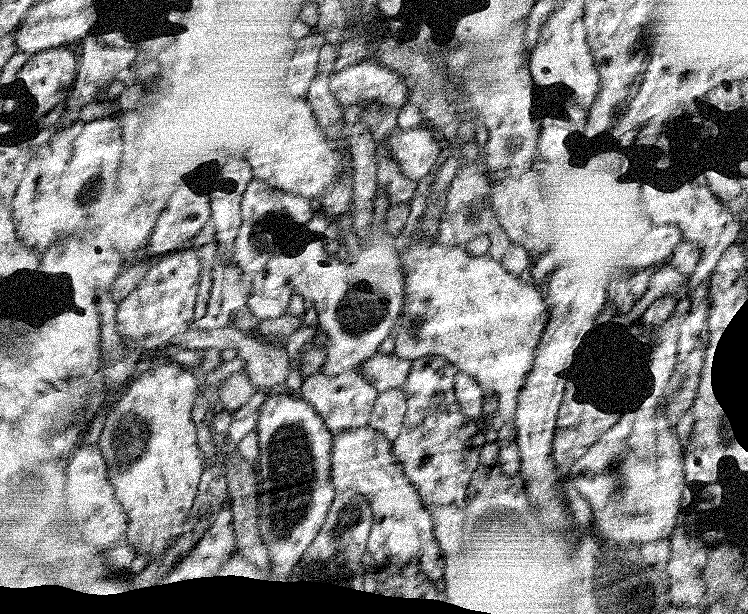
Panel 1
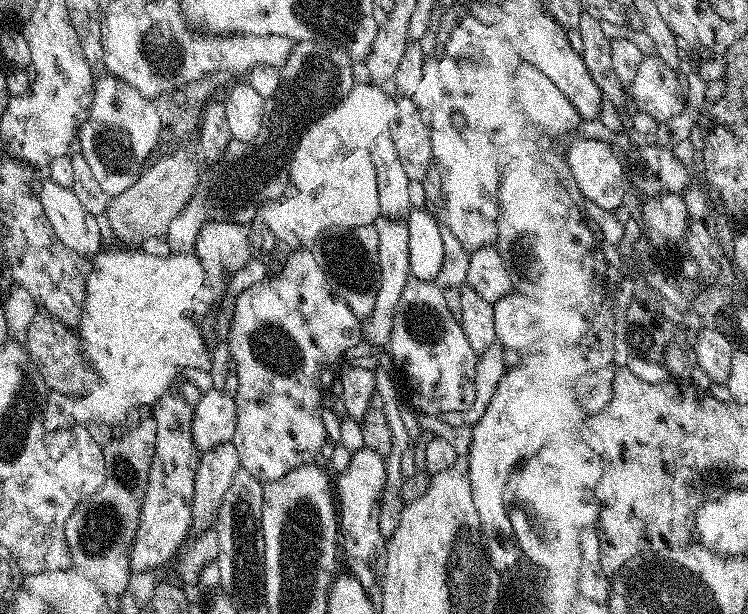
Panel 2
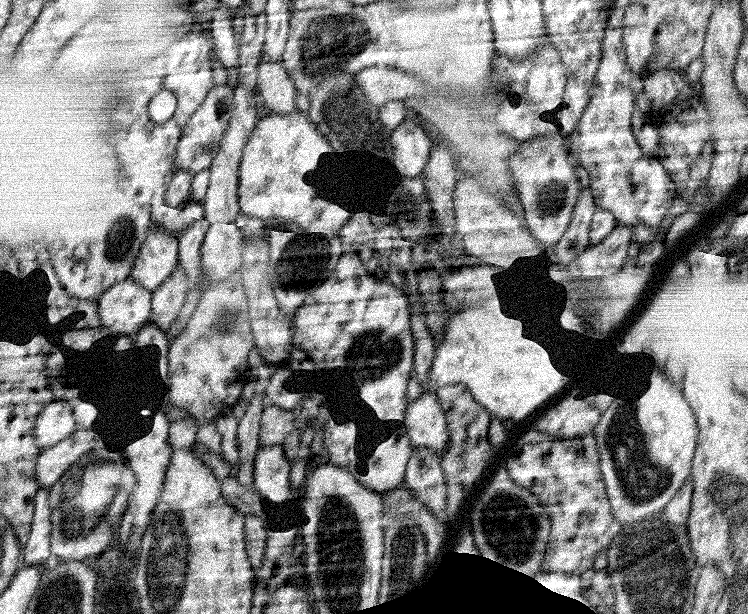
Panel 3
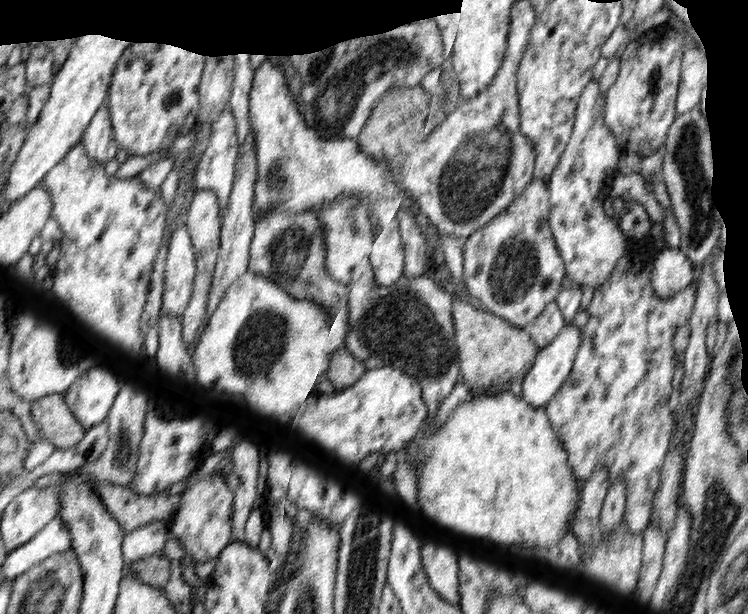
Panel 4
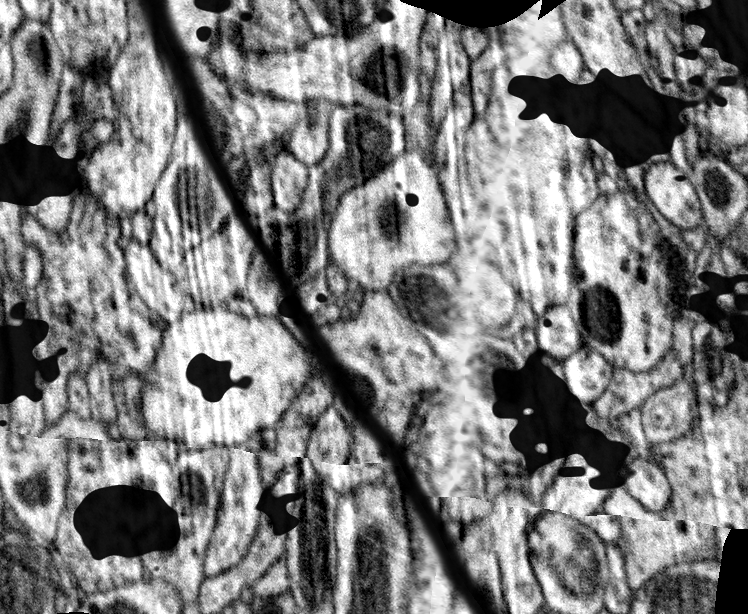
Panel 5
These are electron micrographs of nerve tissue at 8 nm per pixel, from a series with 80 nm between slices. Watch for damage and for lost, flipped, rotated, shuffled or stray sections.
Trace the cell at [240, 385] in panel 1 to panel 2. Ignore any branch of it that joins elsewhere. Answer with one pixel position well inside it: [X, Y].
[360, 490]

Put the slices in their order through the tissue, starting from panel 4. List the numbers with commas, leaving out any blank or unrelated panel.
4, 5, 2, 3, 1

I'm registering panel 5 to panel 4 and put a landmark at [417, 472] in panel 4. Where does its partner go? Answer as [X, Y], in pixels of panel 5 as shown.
[288, 381]

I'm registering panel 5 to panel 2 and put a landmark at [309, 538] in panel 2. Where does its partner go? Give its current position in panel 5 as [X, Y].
[383, 548]

